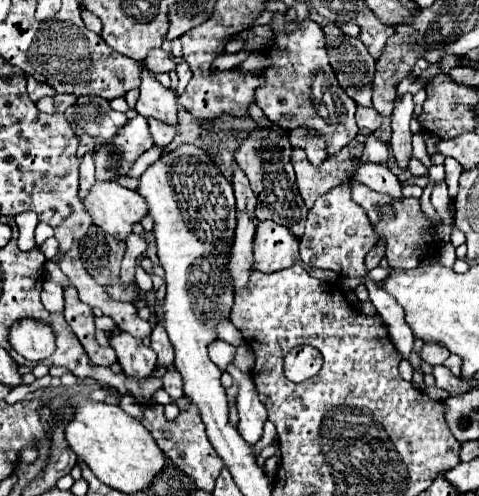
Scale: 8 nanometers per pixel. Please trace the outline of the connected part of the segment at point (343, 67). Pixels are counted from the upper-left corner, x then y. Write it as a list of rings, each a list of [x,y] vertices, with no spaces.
[[[322,26],[326,50],[342,90],[360,106],[372,106],[372,80],[376,60],[360,38],[346,36],[338,26]]]

